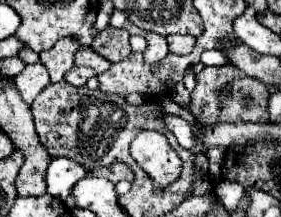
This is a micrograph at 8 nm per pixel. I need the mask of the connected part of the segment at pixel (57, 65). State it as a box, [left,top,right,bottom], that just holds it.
[40,39,77,83]

